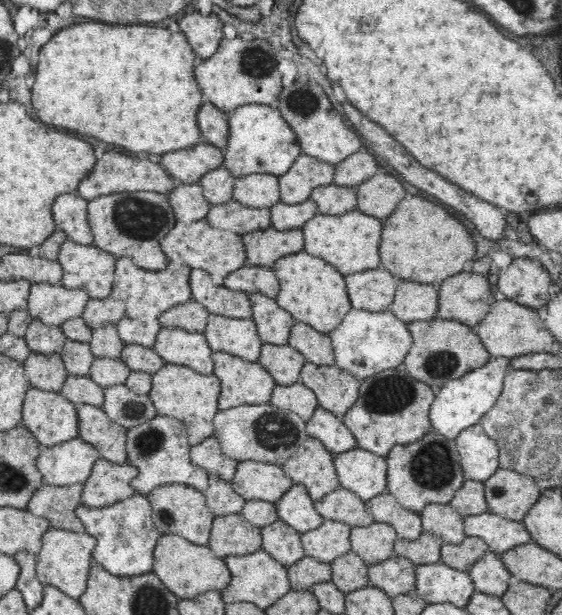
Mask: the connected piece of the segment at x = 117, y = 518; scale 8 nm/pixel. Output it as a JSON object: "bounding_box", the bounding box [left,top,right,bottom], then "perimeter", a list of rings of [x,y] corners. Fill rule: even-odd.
{"bounding_box":[74,493,162,577],"perimeter":[[[137,493],[128,499],[100,508],[81,504],[75,507],[74,513],[82,521],[87,533],[94,536],[92,561],[98,566],[117,577],[153,572],[154,547],[162,533],[153,523],[151,503],[147,496]]]}

